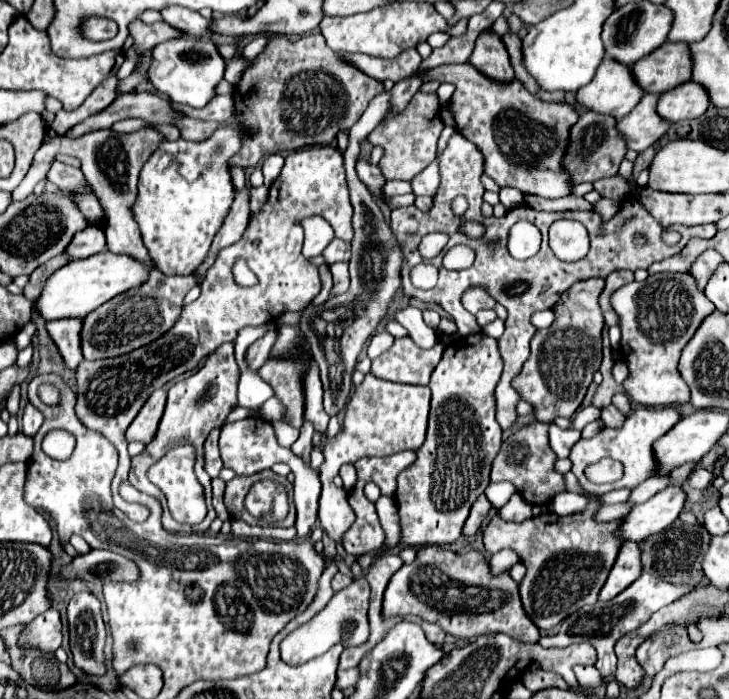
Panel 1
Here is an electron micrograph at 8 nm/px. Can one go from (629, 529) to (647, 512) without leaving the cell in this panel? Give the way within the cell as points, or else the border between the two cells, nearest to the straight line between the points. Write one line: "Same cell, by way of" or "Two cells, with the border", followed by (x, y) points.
Same cell, by way of (637, 519)

